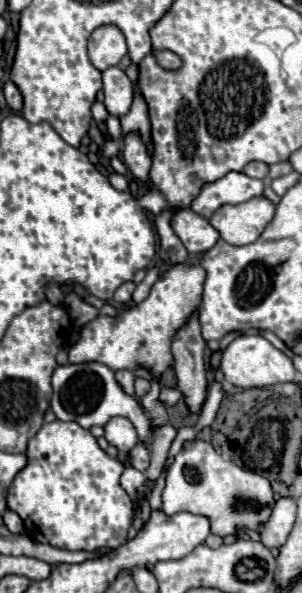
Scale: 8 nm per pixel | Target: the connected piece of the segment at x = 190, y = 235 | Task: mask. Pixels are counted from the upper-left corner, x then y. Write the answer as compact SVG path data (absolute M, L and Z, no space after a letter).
M190 208L176 210L172 214L170 224L190 254L208 252L220 238L220 234L212 228L212 224L206 218L200 218Z

